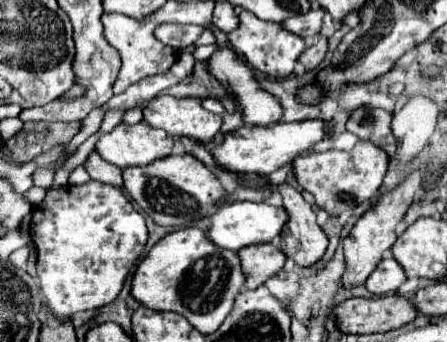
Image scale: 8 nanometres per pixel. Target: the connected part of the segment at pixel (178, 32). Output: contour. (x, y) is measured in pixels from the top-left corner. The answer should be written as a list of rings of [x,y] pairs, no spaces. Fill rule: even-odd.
[[[164,23],[164,25],[156,27],[156,37],[170,47],[186,49],[202,35],[202,31],[204,29],[198,27],[198,25],[170,25],[170,23]]]

